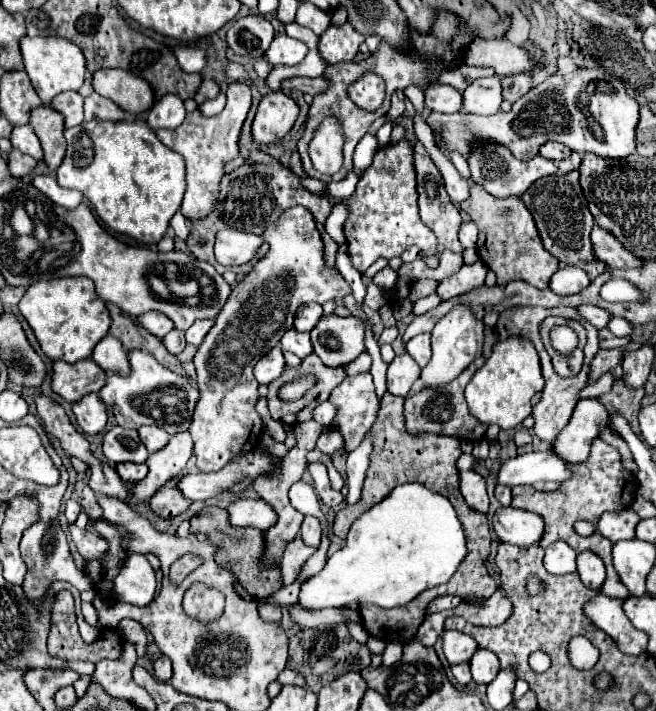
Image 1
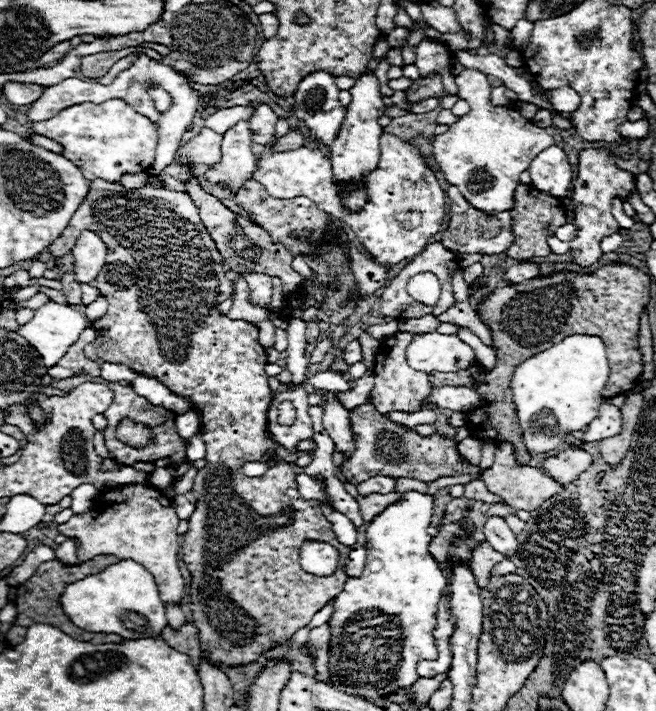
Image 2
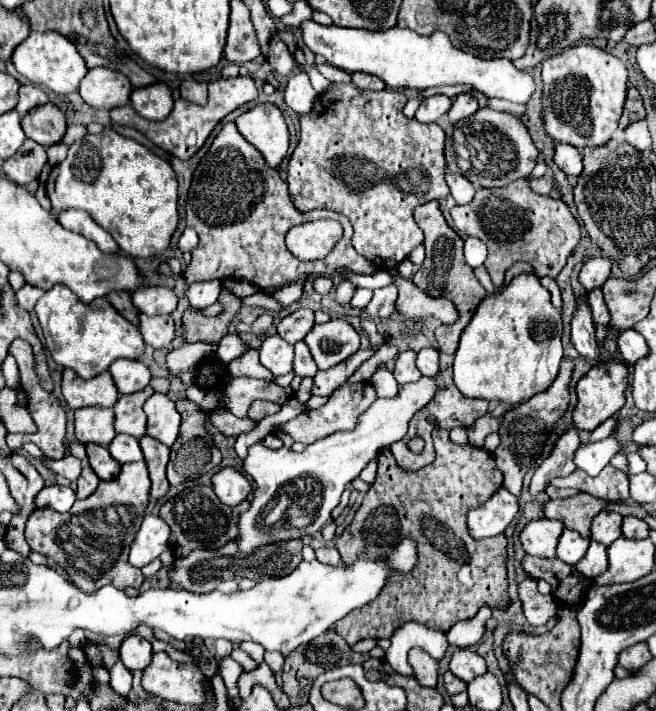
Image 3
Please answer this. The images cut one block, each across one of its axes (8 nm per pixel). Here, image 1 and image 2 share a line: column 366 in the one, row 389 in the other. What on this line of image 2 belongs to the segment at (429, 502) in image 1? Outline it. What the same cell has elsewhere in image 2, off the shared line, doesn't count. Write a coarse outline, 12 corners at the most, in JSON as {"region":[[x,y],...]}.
{"region":[[574,334],[510,390],[526,450],[556,452],[598,416],[606,346]]}

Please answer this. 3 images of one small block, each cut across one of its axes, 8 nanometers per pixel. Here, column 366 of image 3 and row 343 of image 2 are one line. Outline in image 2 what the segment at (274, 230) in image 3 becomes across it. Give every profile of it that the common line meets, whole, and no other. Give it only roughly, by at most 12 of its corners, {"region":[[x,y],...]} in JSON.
{"region":[[270,320],[258,324],[258,342],[264,348],[274,346],[274,324]]}

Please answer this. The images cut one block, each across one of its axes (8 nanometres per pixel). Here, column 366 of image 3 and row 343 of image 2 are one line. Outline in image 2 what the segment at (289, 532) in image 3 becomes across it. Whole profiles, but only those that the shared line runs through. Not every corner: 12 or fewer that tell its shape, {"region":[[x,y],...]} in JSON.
{"region":[[416,334],[406,360],[418,372],[466,370],[476,356],[454,334]]}

